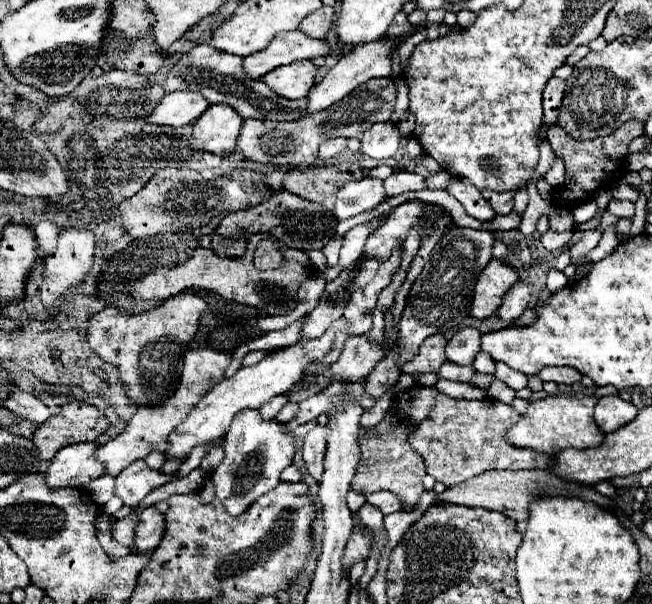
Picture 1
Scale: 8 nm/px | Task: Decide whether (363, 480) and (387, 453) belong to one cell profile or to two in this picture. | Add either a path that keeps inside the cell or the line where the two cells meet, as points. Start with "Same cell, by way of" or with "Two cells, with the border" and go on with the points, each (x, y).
Same cell, by way of (375, 468)

